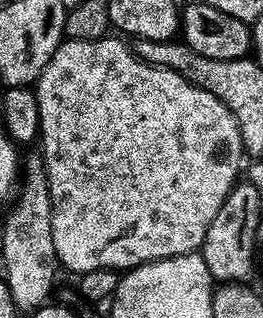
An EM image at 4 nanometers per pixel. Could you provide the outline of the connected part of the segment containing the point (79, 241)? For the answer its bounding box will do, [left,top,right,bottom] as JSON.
[35,35,247,275]

